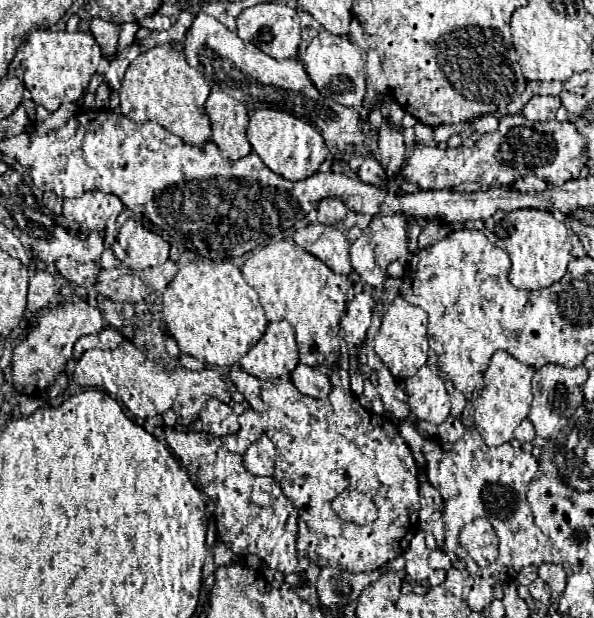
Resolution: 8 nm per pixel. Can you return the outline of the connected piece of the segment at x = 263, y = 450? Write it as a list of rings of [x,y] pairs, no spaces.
[[[262,434],[254,444],[248,446],[248,450],[242,456],[242,462],[244,462],[246,472],[260,474],[260,476],[272,476],[276,458],[278,458],[278,448],[266,434]]]

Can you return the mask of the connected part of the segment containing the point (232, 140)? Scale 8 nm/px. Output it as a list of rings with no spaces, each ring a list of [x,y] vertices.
[[[212,90],[204,102],[206,114],[212,124],[210,140],[220,148],[226,160],[238,160],[250,154],[246,142],[246,108],[222,90]]]

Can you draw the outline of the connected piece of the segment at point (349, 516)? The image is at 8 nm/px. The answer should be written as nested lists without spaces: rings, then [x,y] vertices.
[[[352,488],[340,492],[340,496],[336,496],[332,501],[331,507],[342,520],[348,520],[360,526],[372,524],[378,516],[376,504],[368,496]]]

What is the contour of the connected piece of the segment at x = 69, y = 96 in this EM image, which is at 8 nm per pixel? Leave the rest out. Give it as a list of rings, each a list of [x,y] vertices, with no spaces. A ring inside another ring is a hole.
[[[32,30],[26,42],[20,46],[20,52],[24,54],[24,86],[28,88],[32,100],[42,104],[48,112],[54,112],[64,100],[78,100],[90,74],[96,72],[96,66],[102,60],[100,46],[88,32],[82,30]]]

